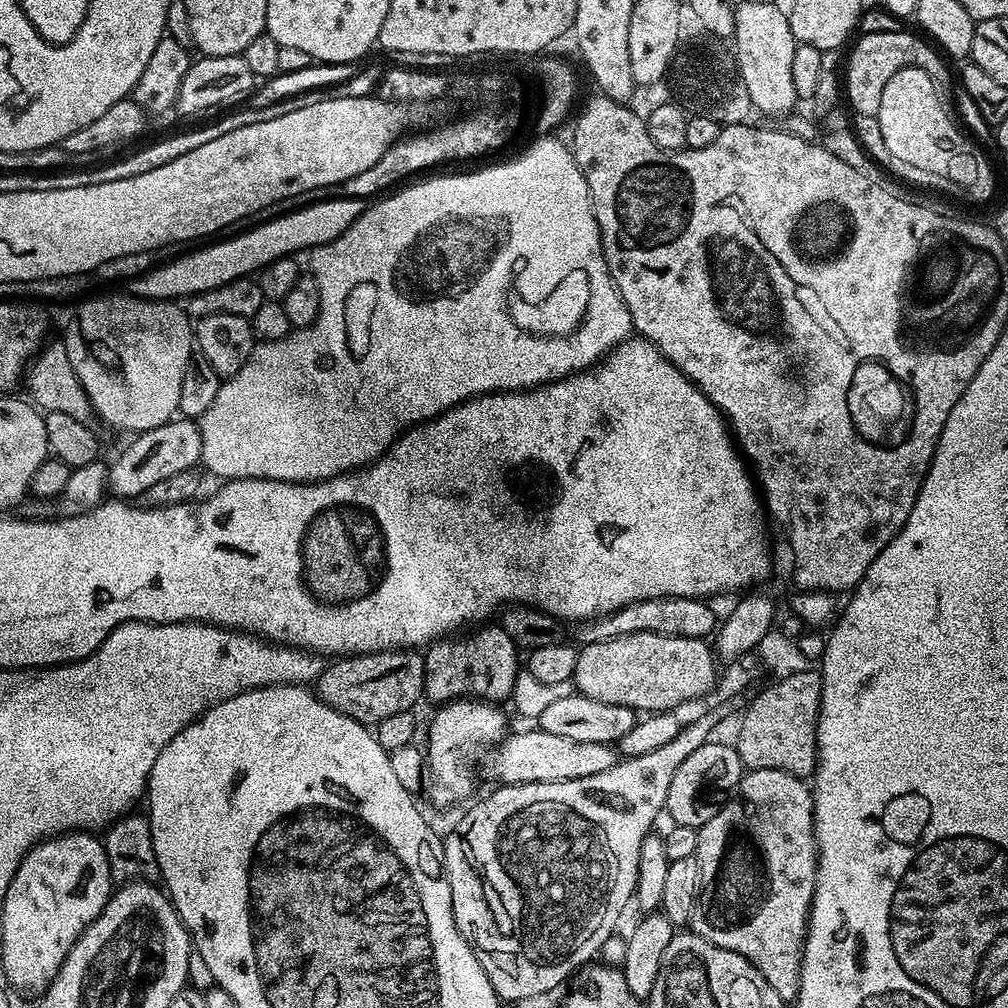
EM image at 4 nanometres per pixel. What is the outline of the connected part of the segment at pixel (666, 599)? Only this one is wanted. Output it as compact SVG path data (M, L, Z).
M663 596L657 600L643 600L634 602L617 612L611 612L608 616L599 616L596 620L585 620L577 623L576 636L581 645L594 642L606 642L610 638L618 638L626 634L638 634L639 632L653 632L654 634L666 634L678 638L698 638L703 640L711 637L717 631L718 619L712 613L711 603L697 598L678 598L677 596Z

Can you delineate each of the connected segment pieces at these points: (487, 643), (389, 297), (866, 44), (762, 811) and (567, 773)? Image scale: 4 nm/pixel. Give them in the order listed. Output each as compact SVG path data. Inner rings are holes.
M480 626L477 632L472 632L469 636L457 635L455 638L441 638L439 640L432 641L427 645L426 651L423 653L424 657L424 696L427 699L433 700L433 705L443 706L451 701L461 698L479 698L485 702L501 702L500 700L507 701L511 697L514 690L514 684L516 682L516 674L518 671L518 665L516 665L516 655L518 655L518 649L514 642L510 642L510 634L506 634L499 626L492 626L492 628L484 628L488 626Z
M536 138L528 152L505 164L492 164L489 168L460 172L457 176L432 176L409 188L401 187L396 190L401 192L393 191L388 194L393 196L385 195L380 198L385 200L369 203L364 213L340 237L311 249L310 272L320 287L320 309L316 320L310 327L297 328L281 340L257 343L246 366L221 383L210 410L198 418L202 434L200 464L214 475L221 476L219 479L224 482L285 480L291 484L303 484L329 480L331 476L342 476L379 460L409 428L432 420L474 396L486 396L489 392L518 392L562 380L599 364L613 348L629 339L634 332L632 315L608 273L600 227L584 172L571 147L554 139Z
M868 32L856 45L853 43L848 60L846 56L846 71L842 76L842 88L847 103L848 100L852 103L851 111L856 111L860 116L875 118L878 106L882 106L882 90L886 90L886 82L890 82L890 78L894 78L894 74L903 68L921 68L930 74L940 97L947 97L952 84L954 88L954 72L944 65L945 57L927 39L924 40L919 40L912 32Z
M754 768L745 771L744 779L740 781L740 787L734 798L729 799L723 808L698 829L698 846L696 847L696 861L702 866L702 882L700 883L700 897L696 903L696 909L690 921L691 931L697 936L714 942L714 946L734 950L734 954L742 954L756 967L774 986L776 993L786 1002L795 1001L800 989L800 963L804 957L804 938L808 934L808 916L812 912L812 899L816 893L816 862L818 853L816 850L816 827L812 821L812 789L801 777L791 776L783 770L762 770Z
M539 730L520 732L517 736L509 735L500 741L495 749L496 757L492 760L492 772L505 784L537 784L538 782L566 782L574 778L590 778L592 774L602 774L618 763L618 752L613 745L602 742L574 742L555 734L546 734Z

